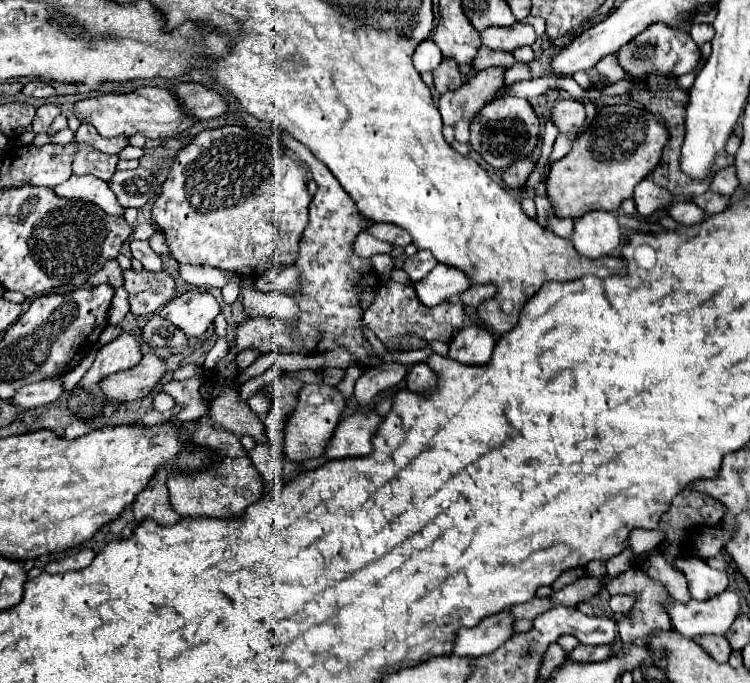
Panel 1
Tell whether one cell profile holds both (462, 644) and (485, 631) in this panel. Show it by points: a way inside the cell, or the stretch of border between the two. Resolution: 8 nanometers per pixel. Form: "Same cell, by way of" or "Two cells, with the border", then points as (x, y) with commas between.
Same cell, by way of (475, 640)

